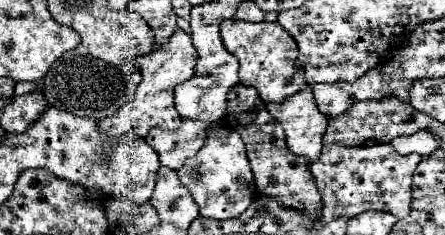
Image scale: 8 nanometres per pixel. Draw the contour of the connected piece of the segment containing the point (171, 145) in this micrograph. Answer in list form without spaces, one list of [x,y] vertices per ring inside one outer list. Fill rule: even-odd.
[[[183,118],[179,130],[153,128],[145,140],[159,154],[161,166],[177,171],[189,156],[193,156],[193,154],[197,154],[197,150],[201,150],[201,146],[205,144],[207,126],[211,126],[211,124],[193,122],[189,118]]]

